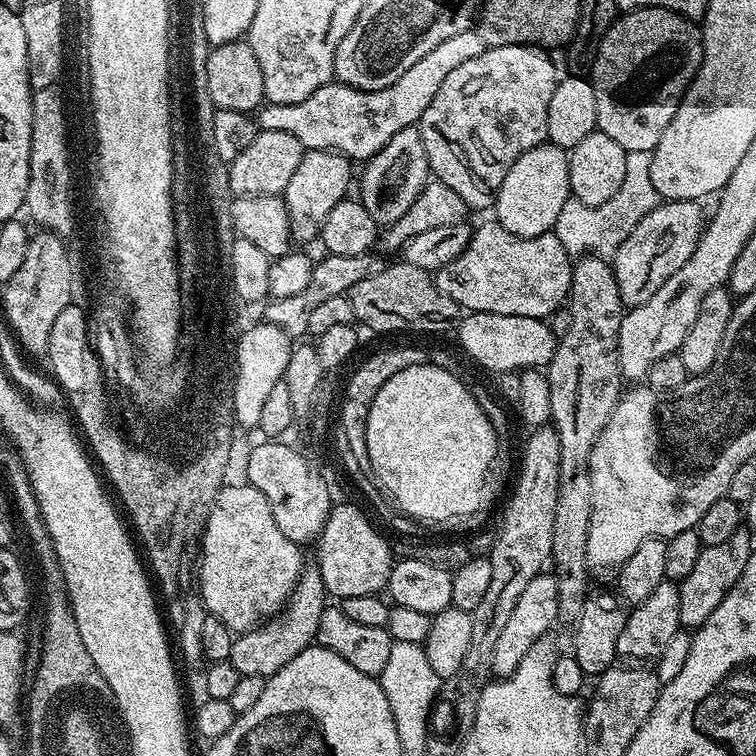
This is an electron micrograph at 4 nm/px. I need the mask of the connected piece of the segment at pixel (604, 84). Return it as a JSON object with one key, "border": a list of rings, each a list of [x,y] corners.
{"border":[[[638,8],[635,12],[623,13],[602,38],[590,73],[598,105],[596,126],[599,132],[606,134],[606,138],[614,138],[614,142],[618,142],[625,152],[653,152],[658,146],[658,138],[662,138],[662,130],[670,126],[684,91],[696,77],[702,57],[701,29],[685,16],[665,8]]]}

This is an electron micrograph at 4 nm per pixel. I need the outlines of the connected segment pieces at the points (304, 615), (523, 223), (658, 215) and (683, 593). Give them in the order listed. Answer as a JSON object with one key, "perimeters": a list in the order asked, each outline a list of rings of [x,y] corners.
{"perimeters":[[[[305,567],[294,590],[288,596],[288,603],[280,609],[279,613],[261,624],[260,627],[239,633],[233,639],[228,661],[232,663],[234,670],[238,670],[241,676],[263,676],[265,678],[282,670],[286,662],[293,660],[303,648],[309,647],[315,641],[318,634],[318,622],[329,600],[330,597],[324,589],[319,568]]],[[[545,142],[526,150],[506,170],[500,189],[496,192],[494,205],[495,223],[500,224],[510,234],[521,238],[534,238],[555,229],[558,214],[563,204],[570,199],[570,170],[568,152],[556,144]]],[[[665,200],[650,210],[650,214],[646,214],[646,218],[642,218],[642,222],[630,230],[626,242],[618,246],[610,263],[618,282],[620,301],[628,308],[650,302],[650,298],[658,294],[662,282],[666,282],[674,270],[682,270],[682,266],[686,266],[706,223],[706,212],[700,207],[694,200]]],[[[741,530],[718,546],[701,547],[698,562],[694,562],[690,574],[686,574],[686,578],[679,581],[678,614],[685,629],[695,630],[703,626],[706,618],[710,618],[710,614],[718,610],[722,598],[730,594],[734,582],[742,578],[742,570],[746,570],[746,562],[750,562],[750,554],[754,550],[751,539],[753,537],[747,531]]]]}

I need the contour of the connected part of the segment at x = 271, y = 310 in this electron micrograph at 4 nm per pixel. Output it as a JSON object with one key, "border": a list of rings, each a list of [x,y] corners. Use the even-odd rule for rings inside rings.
{"border":[[[338,254],[337,256],[321,255],[321,260],[317,259],[312,266],[310,283],[308,283],[300,293],[293,294],[290,298],[269,299],[263,305],[263,319],[267,323],[278,326],[288,335],[289,338],[300,338],[296,336],[305,335],[310,326],[310,313],[322,302],[327,302],[329,298],[343,296],[351,292],[362,278],[370,278],[370,274],[378,274],[386,266],[385,261],[380,261],[376,254],[367,256],[350,256],[348,254]]]}

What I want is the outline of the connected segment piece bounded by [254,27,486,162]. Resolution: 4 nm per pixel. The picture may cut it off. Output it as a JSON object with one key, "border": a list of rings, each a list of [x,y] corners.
{"border":[[[475,27],[462,30],[462,34],[453,34],[439,46],[434,46],[423,58],[418,58],[398,82],[382,90],[358,90],[339,82],[323,84],[310,98],[293,104],[269,104],[255,113],[254,119],[259,131],[282,130],[282,134],[291,134],[306,150],[313,152],[338,152],[353,161],[367,162],[398,130],[406,130],[419,125],[426,106],[434,102],[434,94],[442,87],[446,74],[451,74],[462,62],[478,58],[486,45],[482,34]]]}

